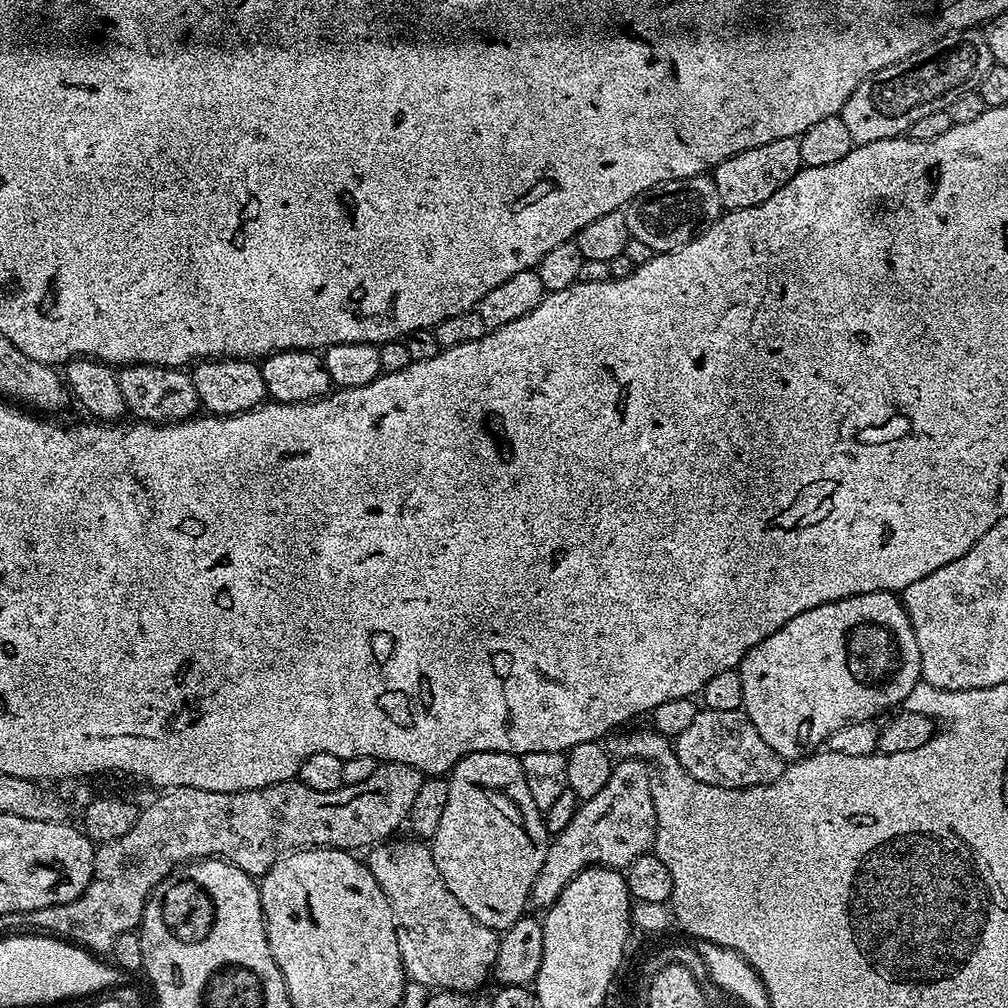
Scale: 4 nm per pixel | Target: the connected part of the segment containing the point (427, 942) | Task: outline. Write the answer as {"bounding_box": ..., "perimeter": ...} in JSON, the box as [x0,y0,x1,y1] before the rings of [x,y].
{"bounding_box":[366,842,500,994],"perimeter":[[[381,842],[367,853],[366,863],[370,874],[378,882],[382,894],[386,894],[388,905],[396,917],[398,950],[404,963],[404,974],[409,981],[420,983],[427,990],[443,990],[446,992],[462,992],[472,994],[472,991],[483,982],[487,976],[493,975],[496,966],[496,955],[500,949],[497,933],[491,928],[482,926],[469,914],[446,890],[446,882],[442,882],[442,874],[432,861],[432,850],[427,843],[412,842],[416,844],[396,844]]]}

